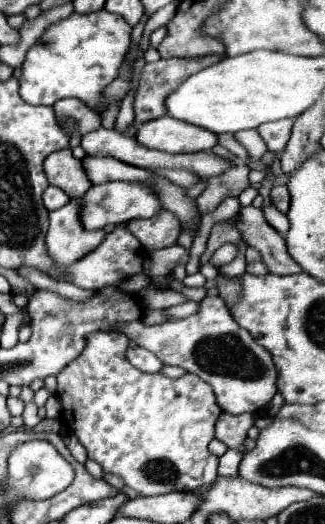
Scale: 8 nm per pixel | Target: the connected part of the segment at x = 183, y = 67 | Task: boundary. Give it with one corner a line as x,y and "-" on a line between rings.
223,56
215,60
159,60
153,64
145,64
141,70
141,80
135,92
135,124
143,124
163,116
165,98
191,74
203,70
209,64
219,62

